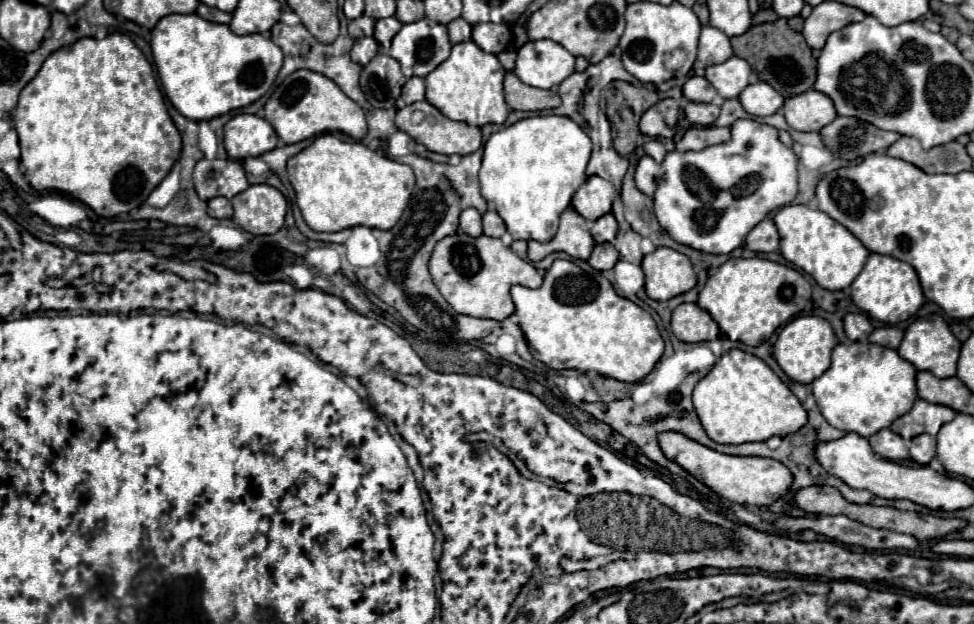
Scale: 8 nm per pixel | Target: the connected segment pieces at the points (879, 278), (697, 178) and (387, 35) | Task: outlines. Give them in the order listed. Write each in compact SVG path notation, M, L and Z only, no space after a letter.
M879 253L869 255L863 271L851 283L851 299L869 317L873 317L881 323L887 323L887 325L907 321L909 317L913 317L919 311L919 307L925 301L921 285L919 285L919 277L915 275L915 269L909 263L903 263L895 257L887 257L887 255L879 255Z
M751 119L735 121L727 143L701 151L675 149L667 153L661 167L665 173L653 195L657 221L671 239L703 253L731 253L769 211L797 197L793 149L779 141L775 127Z
M387 17L387 19L379 19L375 25L375 39L379 41L381 49L389 49L391 47L391 39L397 35L397 31L403 27L403 23L397 17Z

